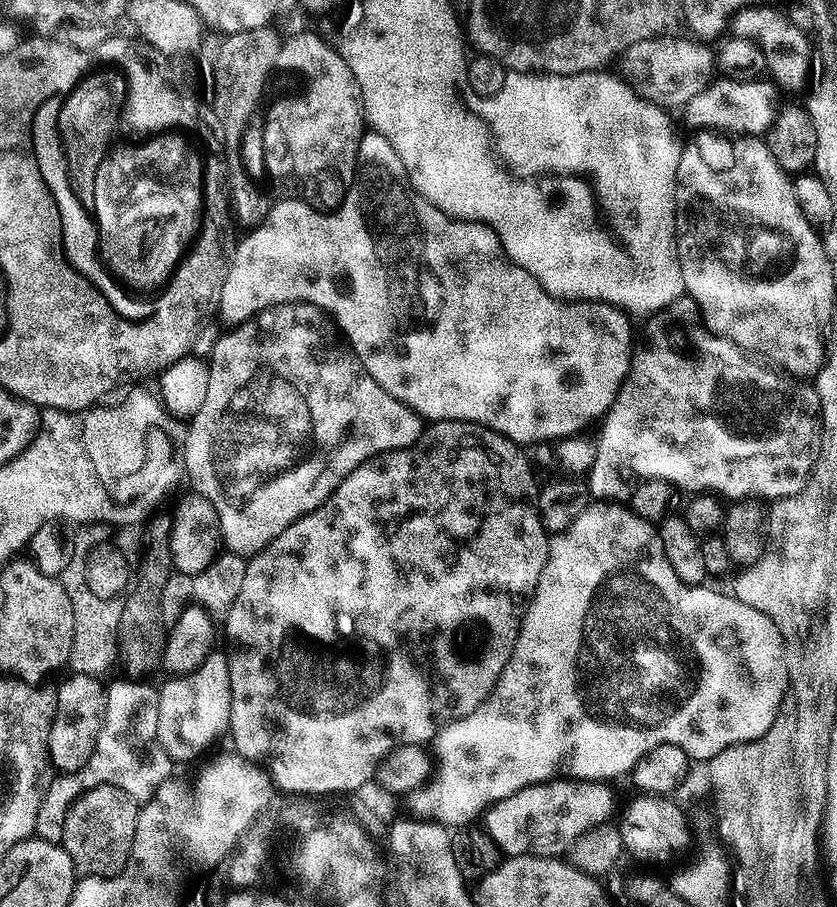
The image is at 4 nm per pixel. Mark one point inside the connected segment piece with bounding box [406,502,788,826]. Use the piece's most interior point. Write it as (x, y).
(615, 655)

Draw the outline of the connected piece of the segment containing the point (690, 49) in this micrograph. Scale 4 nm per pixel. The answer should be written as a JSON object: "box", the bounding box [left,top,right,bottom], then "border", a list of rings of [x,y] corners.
{"box":[619,36,714,110],"border":[[[662,36],[634,42],[619,57],[619,75],[636,93],[665,110],[683,109],[713,79],[714,52],[707,43],[692,38]]]}

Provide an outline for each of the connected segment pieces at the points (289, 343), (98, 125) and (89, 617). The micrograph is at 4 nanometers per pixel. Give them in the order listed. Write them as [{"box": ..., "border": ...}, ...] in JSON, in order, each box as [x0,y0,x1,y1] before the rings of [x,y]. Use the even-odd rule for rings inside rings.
[{"box":[184,304,426,558],"border":[[[279,304],[276,308],[268,308],[264,312],[252,316],[244,324],[229,327],[227,331],[225,336],[217,338],[216,345],[212,348],[212,360],[207,361],[206,398],[202,402],[202,410],[198,410],[198,414],[194,414],[190,418],[189,424],[192,425],[189,426],[188,437],[184,440],[184,468],[188,471],[189,482],[196,487],[193,488],[195,495],[204,496],[206,502],[210,502],[210,506],[214,506],[214,510],[218,514],[223,547],[236,556],[251,558],[258,555],[267,544],[274,542],[274,538],[278,538],[278,534],[282,534],[282,530],[286,530],[286,526],[298,522],[298,518],[310,514],[314,510],[318,510],[318,506],[322,506],[322,502],[326,502],[326,498],[330,498],[330,494],[334,494],[337,486],[350,474],[354,474],[354,470],[358,470],[358,466],[362,466],[367,460],[373,460],[376,456],[381,456],[383,452],[393,452],[399,448],[419,445],[420,435],[424,433],[426,424],[419,414],[407,408],[402,402],[398,402],[398,398],[386,394],[386,390],[382,390],[382,386],[378,386],[378,382],[374,382],[374,378],[370,378],[370,374],[366,374],[360,359],[353,354],[351,348],[342,343],[337,329],[330,326],[329,317],[325,316],[320,309],[315,308],[313,304]],[[262,364],[276,368],[278,372],[282,372],[288,380],[292,380],[300,388],[292,388],[292,394],[288,394],[290,396],[290,400],[288,400],[286,398],[288,388],[280,390],[284,386],[280,386],[280,382],[276,384],[276,380],[274,380],[274,390],[272,390],[274,394],[270,400],[272,408],[268,408],[268,400],[266,400],[266,408],[264,408],[264,400],[262,400],[262,408],[232,408],[228,394],[232,394],[234,382],[240,382],[240,378],[242,378],[238,374],[238,370],[250,368],[250,366],[262,366]]]},{"box":[57,71,127,210],"border":[[[100,71],[104,72],[89,73],[65,95],[57,116],[57,133],[64,149],[71,189],[84,208],[89,210],[94,204],[94,178],[97,177],[98,166],[110,150],[116,106],[119,100],[121,103],[125,99],[127,93],[127,81],[119,71]]]},{"box":[62,570,123,677],"border":[[[69,570],[64,573],[62,583],[66,598],[70,598],[70,607],[74,609],[74,640],[70,642],[70,658],[67,667],[73,673],[81,672],[87,676],[103,677],[117,663],[116,635],[118,622],[122,618],[123,599],[107,600],[94,598],[86,586],[83,571]]]}]

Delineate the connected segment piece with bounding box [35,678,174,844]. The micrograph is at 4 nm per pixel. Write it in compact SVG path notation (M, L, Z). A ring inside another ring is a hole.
M119 678L113 684L107 685L106 691L106 710L104 711L104 721L102 730L98 734L98 742L94 754L90 754L90 762L73 772L53 775L48 781L42 802L38 806L38 822L36 823L35 835L39 839L50 842L51 844L60 844L62 841L62 830L64 829L64 819L70 810L72 803L82 794L94 790L103 784L114 786L137 802L147 802L157 795L169 783L174 761L168 757L166 750L161 746L158 739L158 698L159 691L155 687L151 688L148 682L141 682L136 678Z

